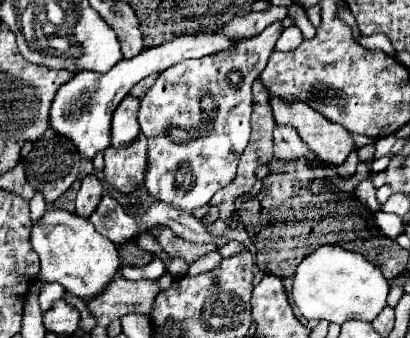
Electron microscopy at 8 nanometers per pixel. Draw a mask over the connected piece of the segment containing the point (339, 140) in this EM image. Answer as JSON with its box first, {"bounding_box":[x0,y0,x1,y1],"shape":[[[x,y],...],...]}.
{"bounding_box":[271,96,355,164],"shape":[[[271,96],[271,108],[273,108],[273,118],[277,122],[277,126],[293,126],[297,128],[299,136],[303,138],[303,142],[323,160],[323,162],[329,162],[329,164],[343,164],[345,158],[349,156],[351,150],[355,150],[355,144],[349,136],[349,132],[343,128],[343,126],[337,126],[335,122],[329,122],[323,114],[319,114],[317,110],[305,106],[303,102],[283,102],[283,98],[275,98]]]}

